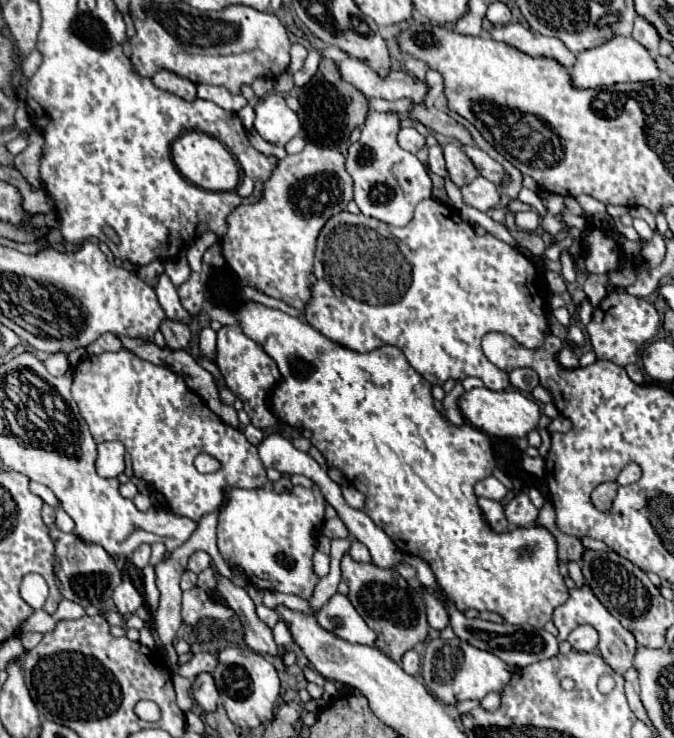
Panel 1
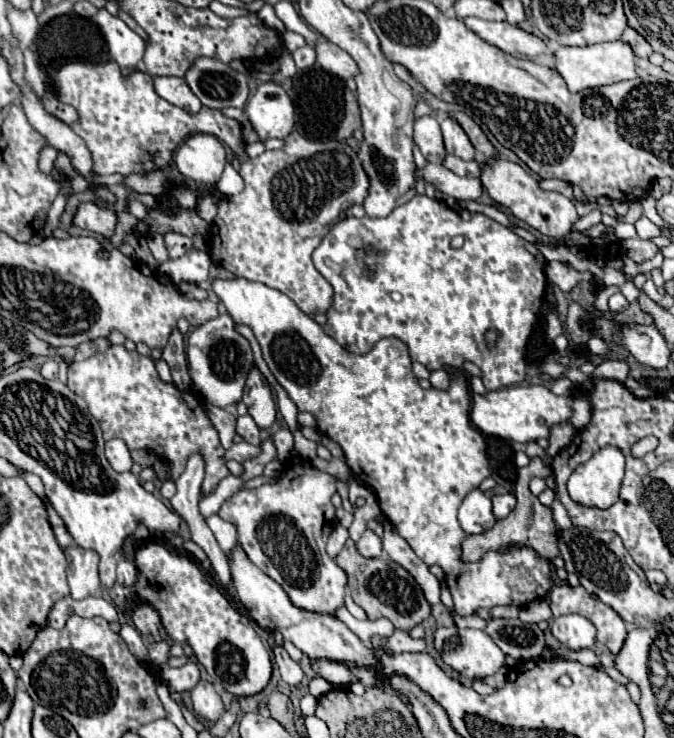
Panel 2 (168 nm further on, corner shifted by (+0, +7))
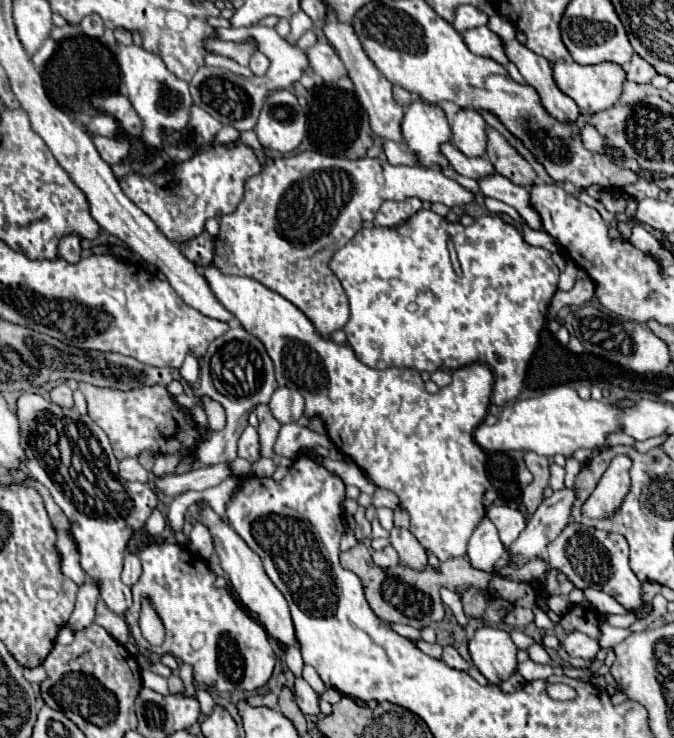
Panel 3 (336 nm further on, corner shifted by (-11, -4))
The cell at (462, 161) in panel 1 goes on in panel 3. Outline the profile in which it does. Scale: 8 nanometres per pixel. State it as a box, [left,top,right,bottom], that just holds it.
[452,109,486,157]

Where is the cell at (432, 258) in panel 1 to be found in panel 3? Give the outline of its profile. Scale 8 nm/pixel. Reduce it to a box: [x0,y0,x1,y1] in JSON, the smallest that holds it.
[328,209,558,407]

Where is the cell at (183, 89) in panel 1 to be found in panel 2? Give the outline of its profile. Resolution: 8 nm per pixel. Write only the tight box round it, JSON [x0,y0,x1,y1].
[155,76,201,114]

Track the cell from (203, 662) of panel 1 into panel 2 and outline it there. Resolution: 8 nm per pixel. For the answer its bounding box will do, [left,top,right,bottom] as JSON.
[159,662,199,694]

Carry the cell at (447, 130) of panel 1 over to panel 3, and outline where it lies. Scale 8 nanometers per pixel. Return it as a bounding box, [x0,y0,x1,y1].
[486,127,536,187]

